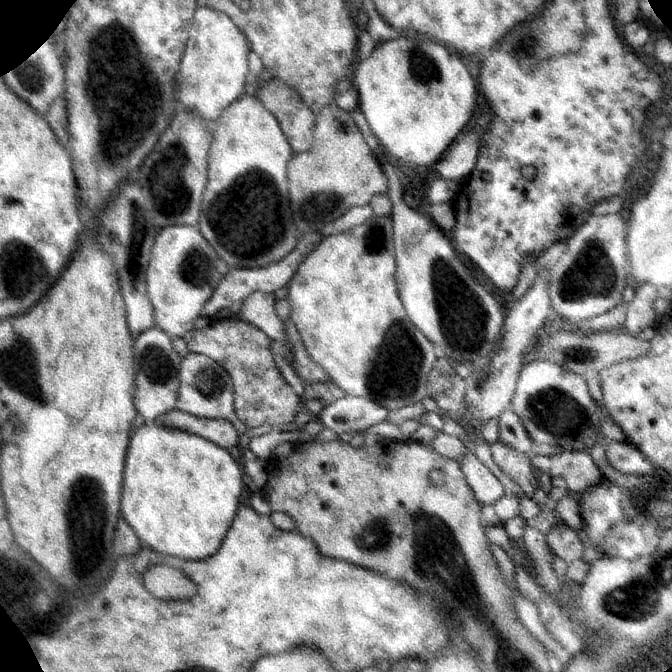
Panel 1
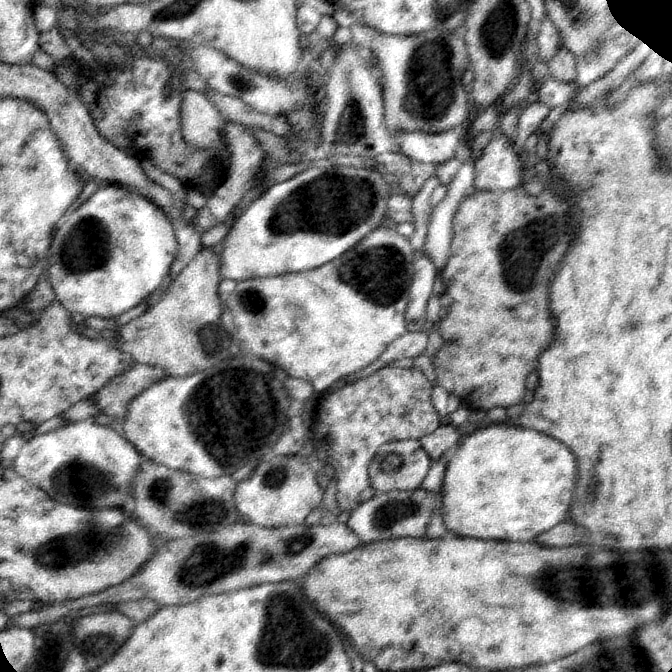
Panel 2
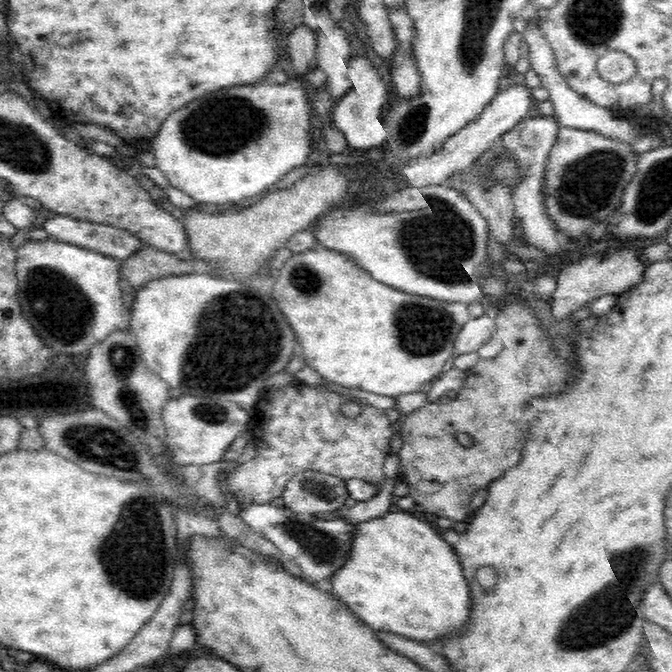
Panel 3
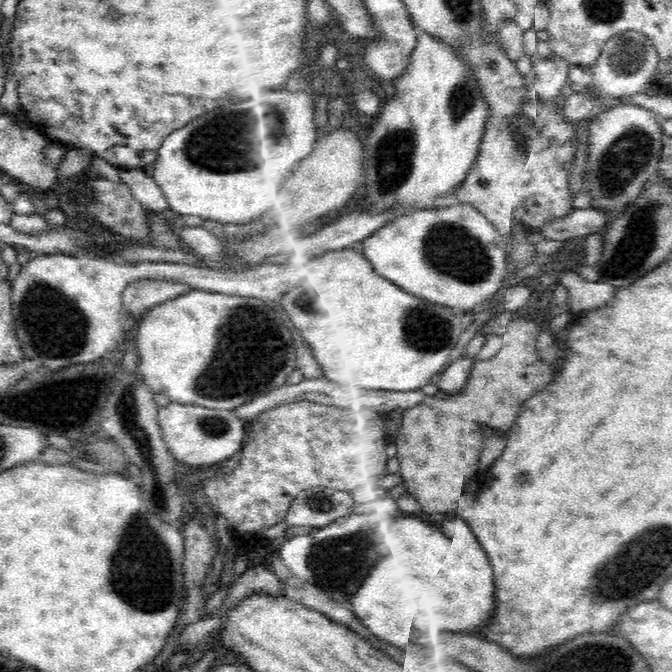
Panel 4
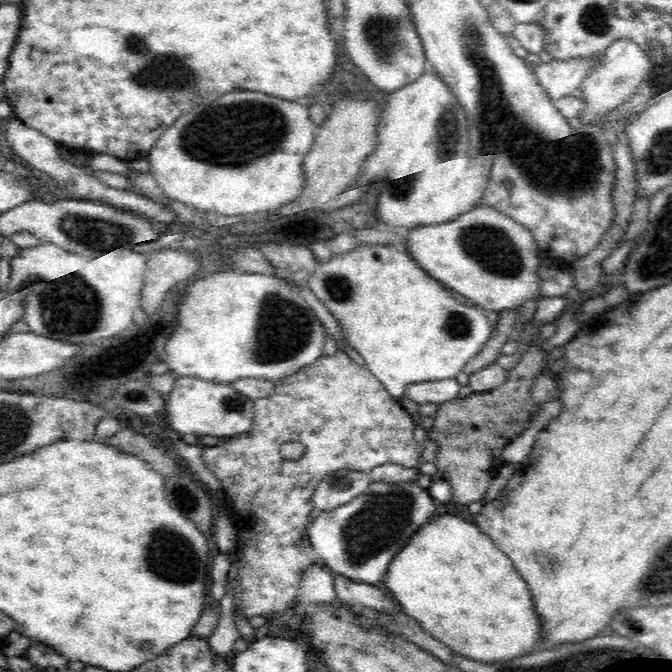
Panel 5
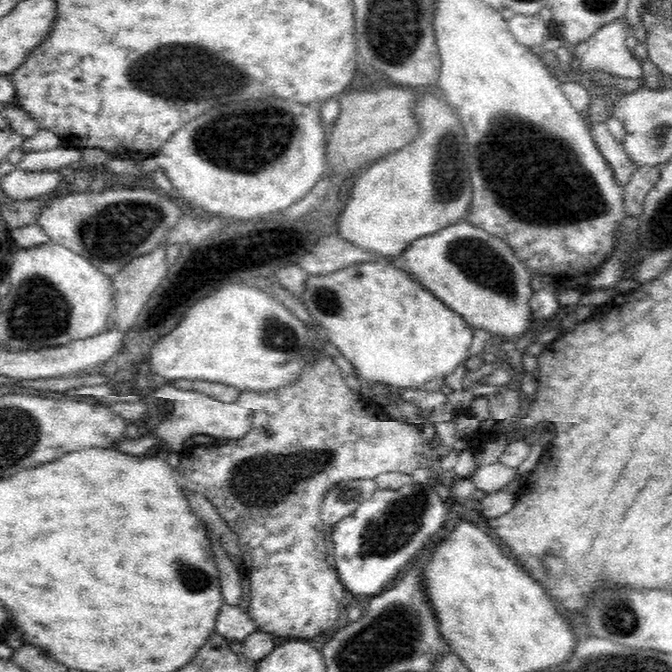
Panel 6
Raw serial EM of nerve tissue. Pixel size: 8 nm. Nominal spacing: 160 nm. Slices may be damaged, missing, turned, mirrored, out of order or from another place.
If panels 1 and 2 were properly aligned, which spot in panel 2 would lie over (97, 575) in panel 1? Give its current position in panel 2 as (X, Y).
(576, 574)

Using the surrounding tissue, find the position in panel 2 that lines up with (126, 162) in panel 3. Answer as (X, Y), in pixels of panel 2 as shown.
(53, 330)

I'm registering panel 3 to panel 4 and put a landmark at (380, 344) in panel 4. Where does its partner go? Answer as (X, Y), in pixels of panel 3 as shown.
(390, 349)

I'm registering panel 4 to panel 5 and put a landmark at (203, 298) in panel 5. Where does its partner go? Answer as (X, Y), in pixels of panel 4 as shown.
(188, 322)

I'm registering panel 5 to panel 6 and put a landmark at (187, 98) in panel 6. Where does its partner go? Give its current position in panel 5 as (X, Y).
(187, 104)

